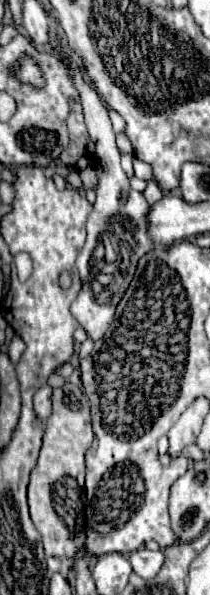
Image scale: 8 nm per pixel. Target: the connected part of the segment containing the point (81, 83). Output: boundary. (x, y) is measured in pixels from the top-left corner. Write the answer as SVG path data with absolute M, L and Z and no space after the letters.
M71 68L67 70L73 76L75 88L81 94L85 124L87 124L91 140L95 142L97 174L99 174L99 184L95 188L97 200L93 206L93 212L87 218L87 242L77 256L77 270L81 274L83 288L77 300L71 304L71 314L77 318L77 322L83 326L83 330L87 332L91 340L101 340L113 322L113 314L119 300L129 288L139 256L147 254L155 244L147 240L149 204L141 192L129 186L127 174L123 172L119 164L121 154L115 144L115 132L111 128L103 100L97 96L95 88L85 82L85 76L81 70L71 70Z

